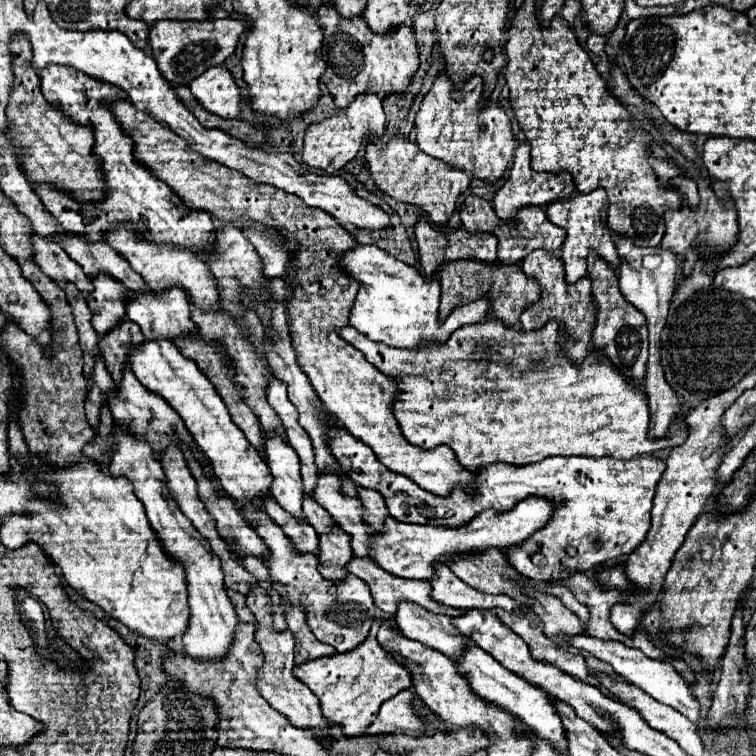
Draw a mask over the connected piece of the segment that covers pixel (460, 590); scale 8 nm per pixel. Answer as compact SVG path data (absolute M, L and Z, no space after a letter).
M438 564L438 568L434 568L434 576L430 578L430 586L432 592L430 596L434 596L434 600L438 600L438 604L446 604L452 608L462 608L462 610L472 610L472 608L486 608L486 610L516 610L520 608L512 598L498 594L484 594L472 586L468 586L466 582L462 582L460 578L456 578L448 566Z

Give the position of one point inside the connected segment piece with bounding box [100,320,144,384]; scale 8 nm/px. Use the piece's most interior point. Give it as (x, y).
(114, 345)

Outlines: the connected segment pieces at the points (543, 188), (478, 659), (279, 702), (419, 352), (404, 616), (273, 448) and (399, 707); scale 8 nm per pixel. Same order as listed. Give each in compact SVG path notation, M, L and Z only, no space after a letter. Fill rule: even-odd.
M526 142L526 144L520 144L516 148L516 156L514 156L514 166L512 166L510 178L504 182L504 186L494 196L494 210L496 210L500 220L506 220L508 224L516 224L518 210L522 210L526 206L546 208L552 202L570 198L574 192L576 192L576 186L574 186L572 176L568 172L548 174L548 172L536 172L536 170L530 168L530 144ZM562 190L564 190L564 196L558 196Z
M470 642L470 652L466 652L466 656L462 656L462 660L454 660L454 662L458 664L458 672L462 672L462 676L466 676L466 680L470 680L470 688L474 688L474 692L478 692L478 696L482 696L484 700L490 700L492 704L498 704L500 708L506 708L510 714L514 714L522 722L526 722L536 732L536 736L556 744L558 752L566 752L566 734L562 728L562 720L554 712L554 704L550 702L550 696L542 688L536 688L536 686L528 684L526 680L522 680L520 676L506 670L490 654L486 654L482 648L478 648L474 642Z
M252 590L250 594L246 594L246 606L250 608L250 612L256 616L256 642L260 644L262 648L262 654L264 654L264 664L258 672L258 692L266 698L266 702L278 710L280 714L284 714L294 726L298 728L312 728L314 732L326 732L328 730L328 720L322 716L322 710L320 710L320 702L318 698L312 694L312 690L298 682L292 674L292 668L294 668L294 636L290 630L282 630L282 632L276 632L272 628L272 614L270 614L270 608L272 604L266 602L264 606L256 606L256 598L262 590Z
M484 320L458 328L448 342L426 344L426 348L390 348L362 336L356 328L338 328L338 334L358 348L370 364L384 376L398 382L392 412L404 438L424 450L446 444L454 450L456 460L474 472L482 464L506 462L526 466L550 456L588 456L630 460L664 448L680 446L686 440L686 426L678 418L670 426L666 440L648 440L648 402L642 388L630 384L602 354L592 350L580 366L574 366L558 346L558 324L552 320L538 332L524 332L504 326L500 320Z
M398 604L394 620L400 634L426 644L448 658L458 658L468 644L468 638L452 626L450 616L426 612L426 608L418 608L418 604Z
M272 434L264 442L264 456L266 464L270 464L270 474L274 476L274 484L270 484L270 496L290 514L302 518L302 476L300 476L300 460L294 448L290 448L280 434Z
M402 690L394 698L386 700L380 706L380 712L372 726L364 730L364 734L396 734L398 730L422 730L424 722L410 704L414 692L412 690Z

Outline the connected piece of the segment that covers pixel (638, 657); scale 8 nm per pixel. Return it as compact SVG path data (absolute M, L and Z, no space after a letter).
M576 634L576 636L566 636L566 642L572 644L578 650L586 650L590 652L594 658L606 662L612 666L612 670L616 674L620 674L626 682L642 688L646 694L650 694L654 700L672 706L674 710L678 710L680 714L684 714L688 720L698 722L700 720L700 704L698 700L690 694L688 684L684 682L684 678L674 670L674 666L670 662L662 662L662 660L652 660L648 656L644 656L644 652L636 650L636 648L628 648L622 642L614 642L614 640L600 640L600 638L592 638L586 634Z

